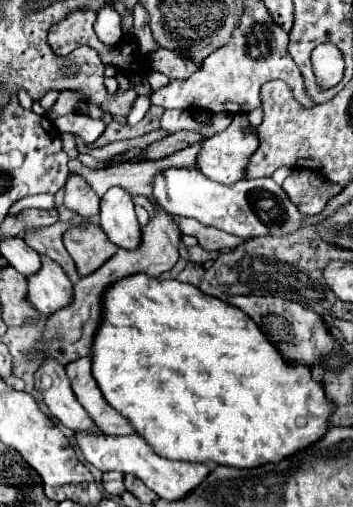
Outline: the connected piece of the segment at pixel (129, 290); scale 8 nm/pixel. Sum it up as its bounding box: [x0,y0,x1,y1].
[92,275,334,469]

